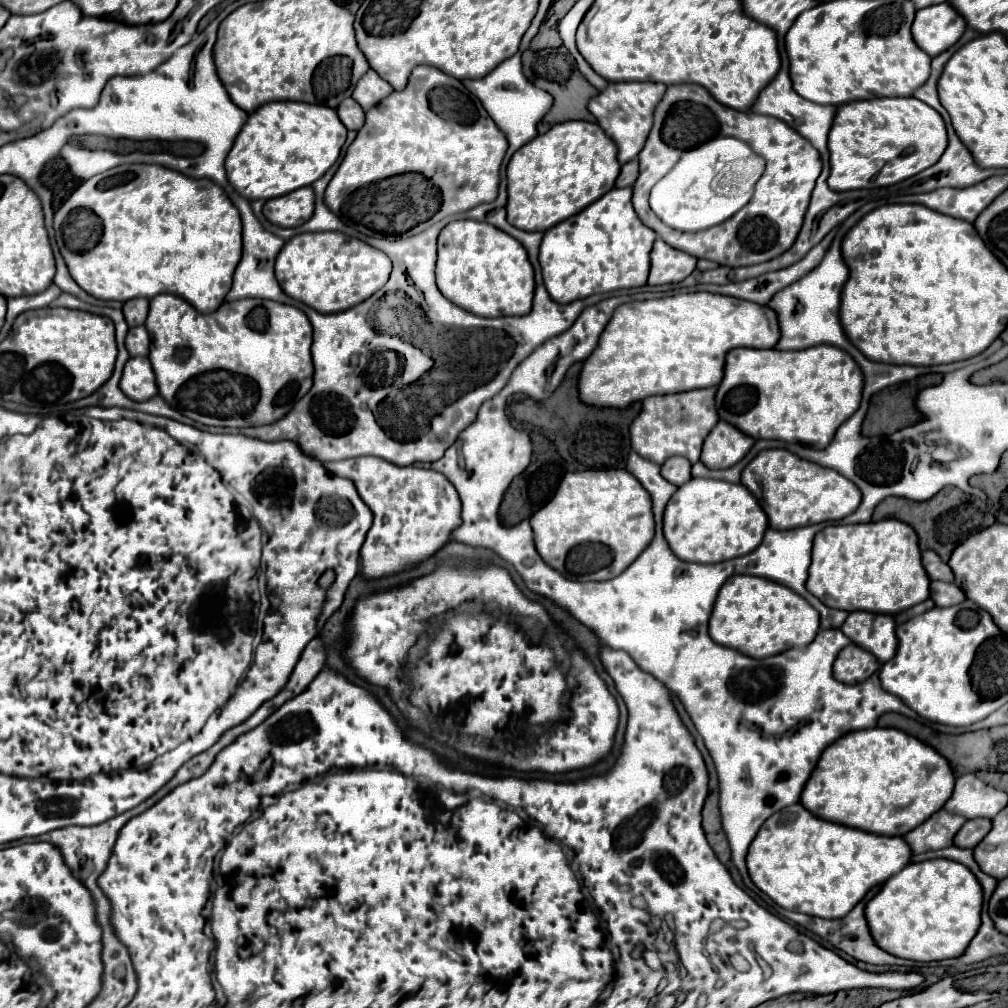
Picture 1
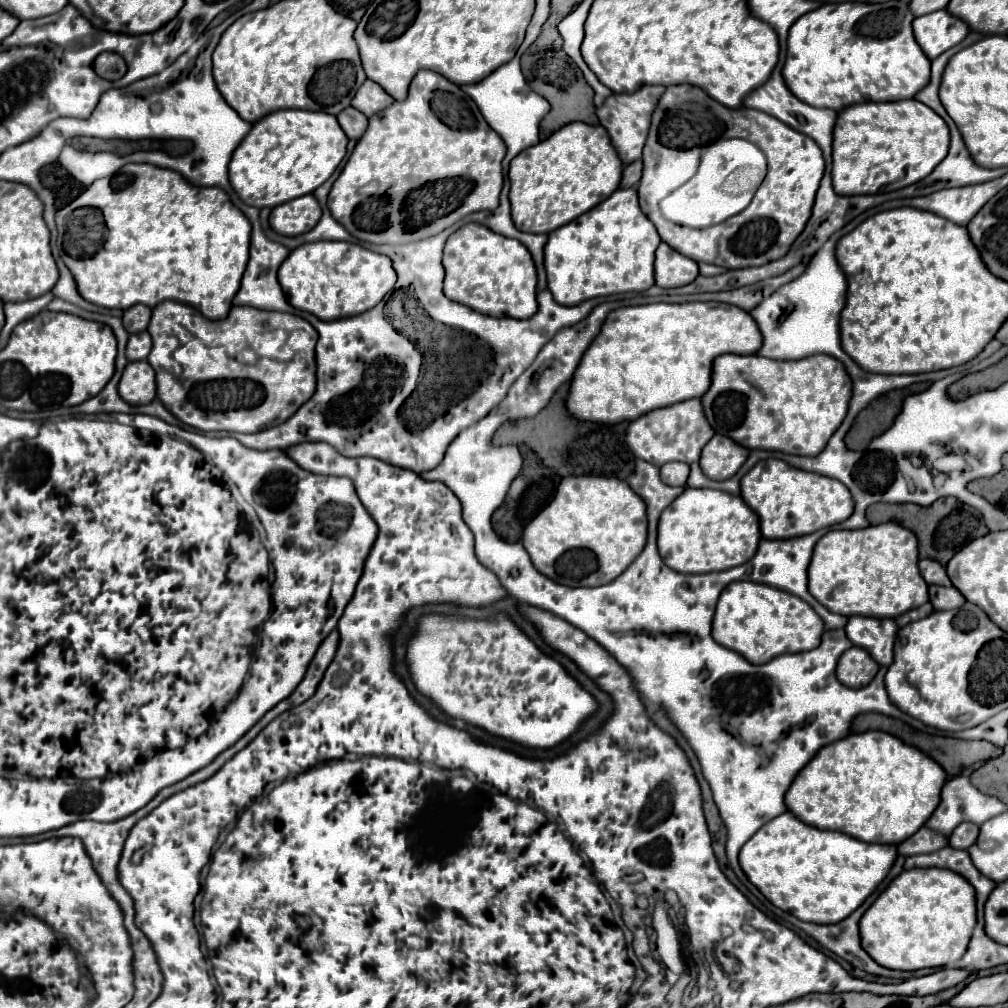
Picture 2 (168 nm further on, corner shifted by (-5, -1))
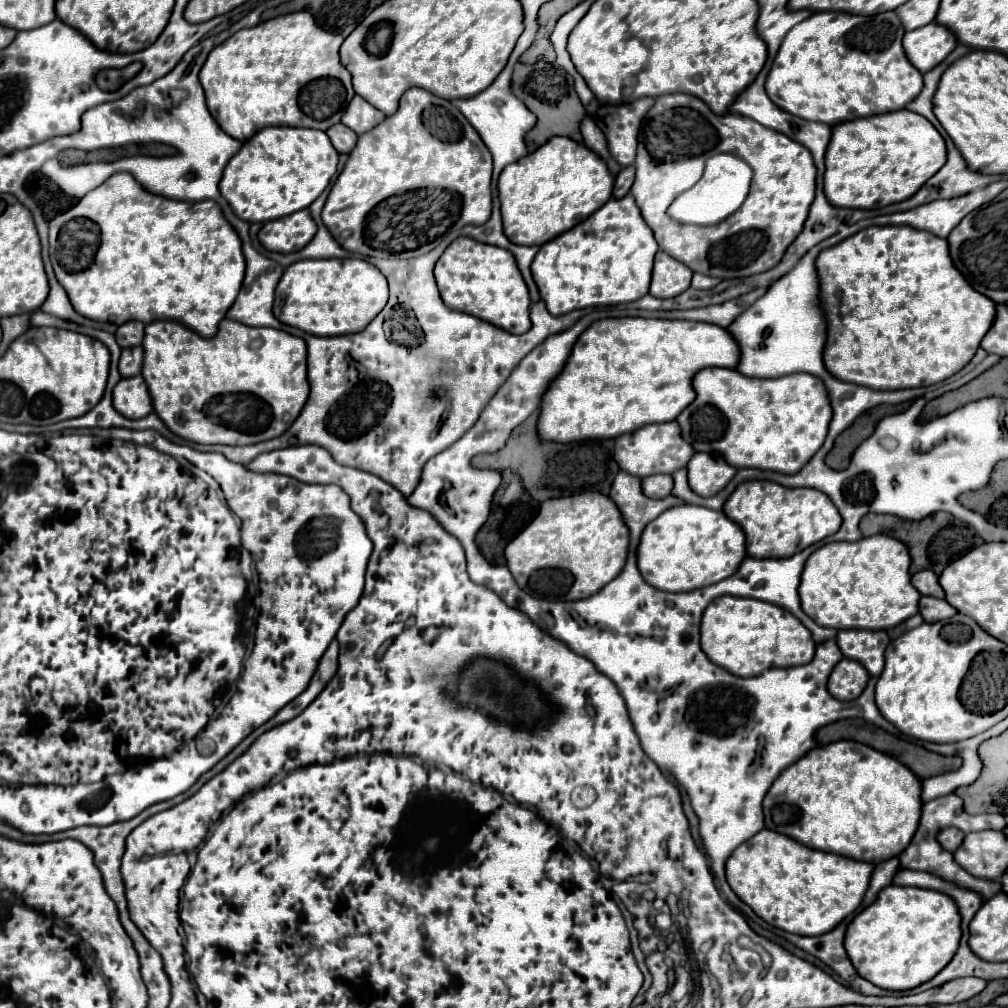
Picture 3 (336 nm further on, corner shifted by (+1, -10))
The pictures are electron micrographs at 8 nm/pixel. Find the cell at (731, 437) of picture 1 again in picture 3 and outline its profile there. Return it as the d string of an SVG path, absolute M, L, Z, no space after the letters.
M696 452L686 466L688 484L700 496L718 494L736 474L736 468L730 466L722 456Z

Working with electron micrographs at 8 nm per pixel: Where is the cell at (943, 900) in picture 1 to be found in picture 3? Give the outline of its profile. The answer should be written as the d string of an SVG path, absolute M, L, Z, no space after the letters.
M886 886L874 904L864 908L846 930L846 952L856 968L856 972L868 982L886 988L886 990L910 990L920 986L922 982L934 978L946 964L956 956L960 946L962 916L958 904L944 892L914 888L914 886Z

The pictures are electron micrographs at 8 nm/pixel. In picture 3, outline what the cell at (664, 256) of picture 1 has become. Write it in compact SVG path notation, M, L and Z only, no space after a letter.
M658 252L654 258L654 272L650 294L656 298L674 298L682 294L692 280L692 270L682 266L682 262L670 258L664 252Z

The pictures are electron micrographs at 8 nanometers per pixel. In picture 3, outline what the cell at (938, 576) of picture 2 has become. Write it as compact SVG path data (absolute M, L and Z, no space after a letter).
M920 570L912 576L912 584L914 588L922 594L922 596L934 596L934 598L944 598L944 590L938 584L938 576L932 570Z

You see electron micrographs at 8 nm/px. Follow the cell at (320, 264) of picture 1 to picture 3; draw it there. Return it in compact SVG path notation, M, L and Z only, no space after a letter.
M308 258L290 264L278 286L274 316L314 336L338 336L364 330L388 302L386 276L360 258Z

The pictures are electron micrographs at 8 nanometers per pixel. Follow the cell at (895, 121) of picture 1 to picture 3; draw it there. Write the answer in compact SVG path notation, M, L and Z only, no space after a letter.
M896 110L832 126L832 140L826 150L824 192L832 206L842 208L884 208L902 202L918 192L918 188L946 164L946 144L940 132L920 114L910 110Z

